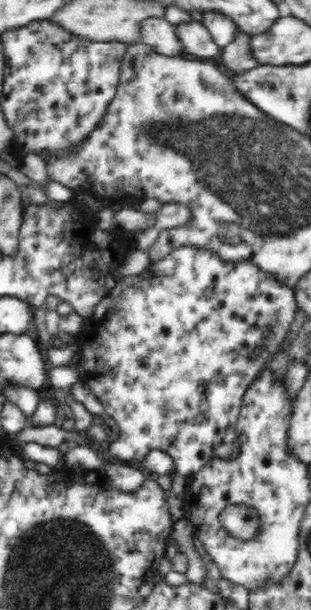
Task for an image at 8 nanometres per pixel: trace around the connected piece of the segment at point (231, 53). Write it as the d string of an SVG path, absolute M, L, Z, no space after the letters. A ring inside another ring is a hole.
M237 28L231 42L222 47L223 64L233 72L243 72L257 66L257 57L253 56L253 48L251 48L251 38L252 36L247 36L247 33Z

